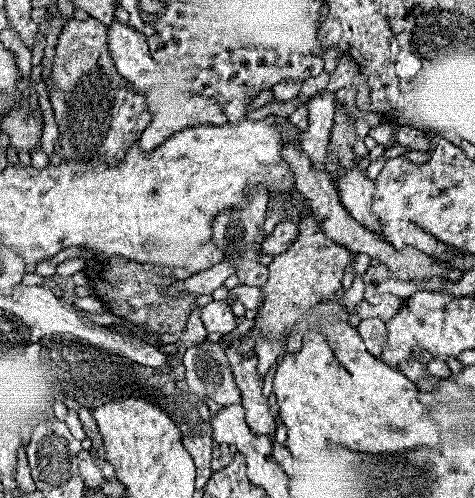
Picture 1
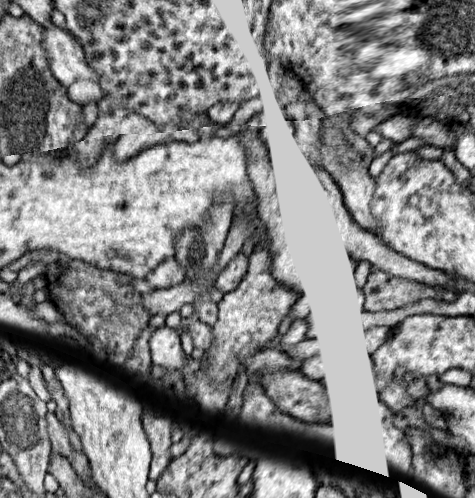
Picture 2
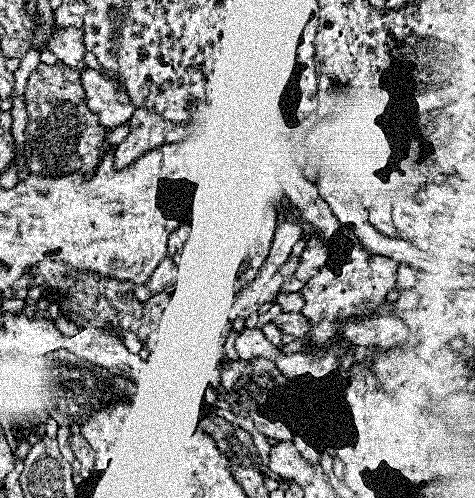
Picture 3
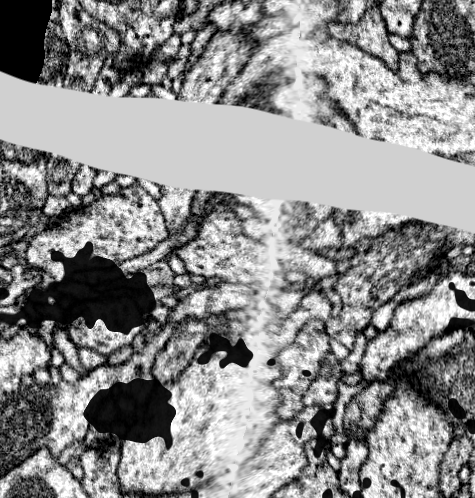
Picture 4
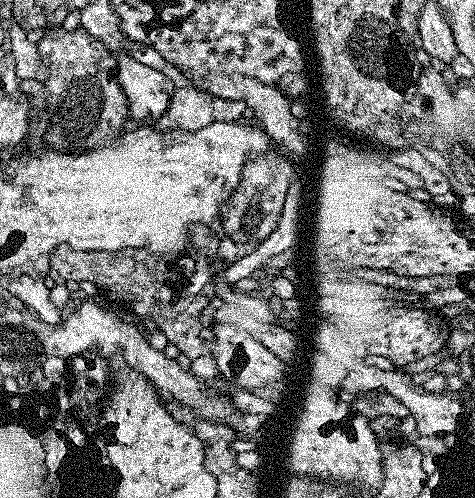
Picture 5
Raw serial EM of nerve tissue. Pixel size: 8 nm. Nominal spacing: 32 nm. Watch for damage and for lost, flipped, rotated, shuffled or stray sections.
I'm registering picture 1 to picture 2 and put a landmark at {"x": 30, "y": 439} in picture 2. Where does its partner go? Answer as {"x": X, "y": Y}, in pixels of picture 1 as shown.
{"x": 63, "y": 477}

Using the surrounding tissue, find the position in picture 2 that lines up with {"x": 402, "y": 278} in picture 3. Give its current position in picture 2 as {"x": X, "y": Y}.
{"x": 296, "y": 311}

